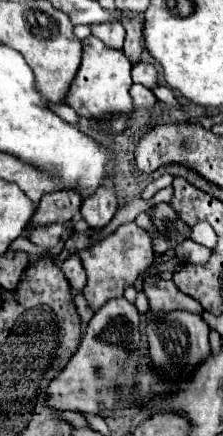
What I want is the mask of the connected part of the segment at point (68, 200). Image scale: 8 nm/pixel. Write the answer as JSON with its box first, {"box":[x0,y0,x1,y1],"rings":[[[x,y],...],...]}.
{"box":[30,190,82,226],"rings":[[[60,190],[60,192],[52,192],[46,194],[40,204],[36,214],[32,216],[30,226],[46,226],[46,224],[54,224],[54,222],[66,222],[72,220],[74,214],[80,210],[82,206],[82,196],[74,190]]]}

